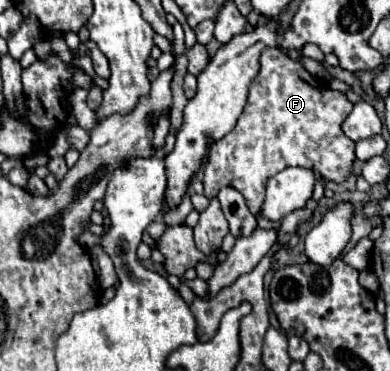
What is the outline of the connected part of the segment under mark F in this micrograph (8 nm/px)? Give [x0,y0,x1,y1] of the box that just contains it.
[203,47,355,215]

